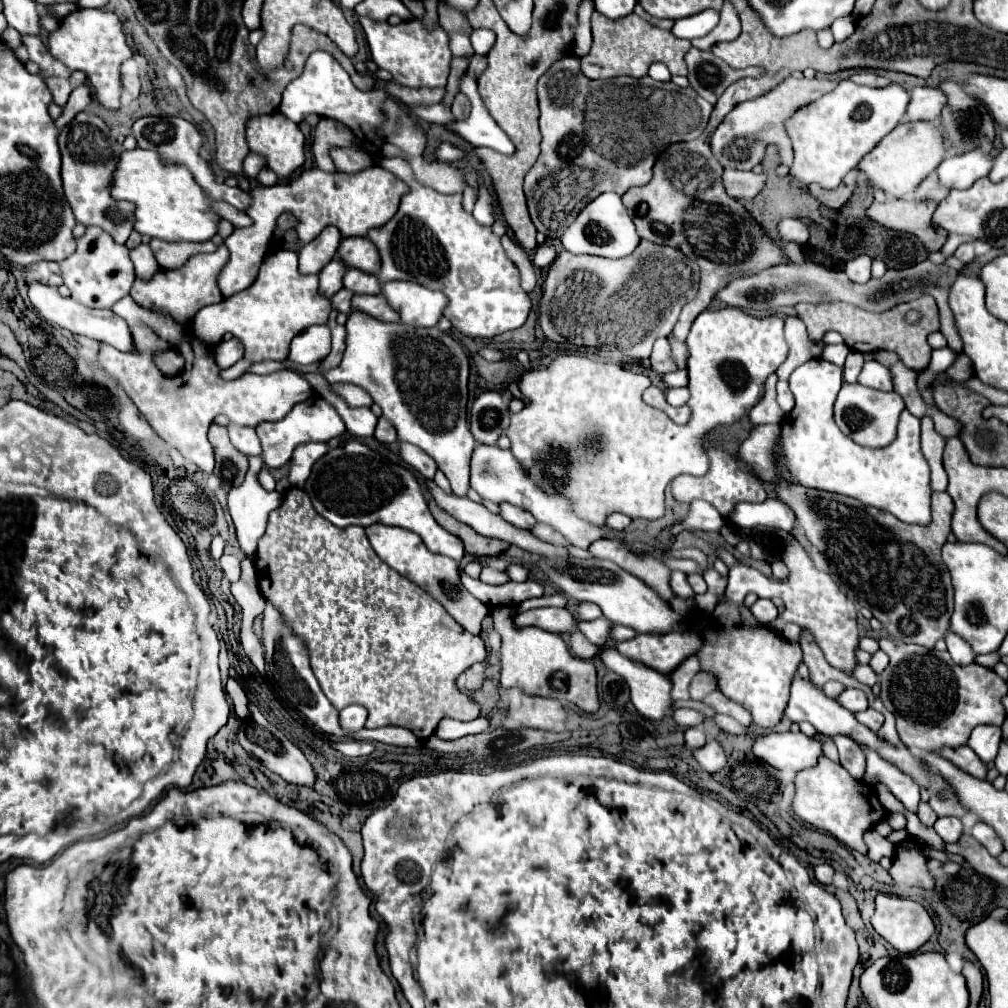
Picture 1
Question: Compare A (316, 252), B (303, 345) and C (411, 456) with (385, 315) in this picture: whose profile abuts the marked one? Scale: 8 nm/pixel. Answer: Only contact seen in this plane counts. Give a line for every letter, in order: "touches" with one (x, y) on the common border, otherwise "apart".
A: apart
B: apart
C: apart

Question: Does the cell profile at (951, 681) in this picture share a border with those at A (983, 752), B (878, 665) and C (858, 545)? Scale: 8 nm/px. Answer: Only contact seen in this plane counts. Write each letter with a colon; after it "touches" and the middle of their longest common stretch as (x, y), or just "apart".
A: touches (981, 725)
B: touches (888, 660)
C: touches (908, 643)

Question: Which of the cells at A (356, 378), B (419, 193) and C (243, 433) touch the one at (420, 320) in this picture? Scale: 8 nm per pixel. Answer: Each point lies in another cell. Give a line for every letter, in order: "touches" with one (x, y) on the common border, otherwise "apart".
A: touches (416, 326)
B: touches (424, 287)
C: apart

